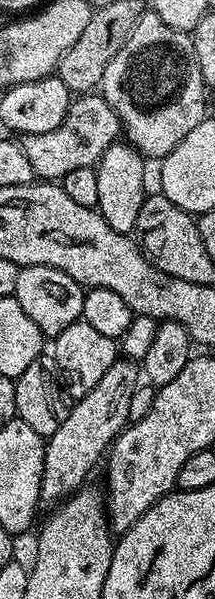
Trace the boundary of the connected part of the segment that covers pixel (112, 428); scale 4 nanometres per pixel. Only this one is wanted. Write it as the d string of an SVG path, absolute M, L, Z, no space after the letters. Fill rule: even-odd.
M120 358L108 366L104 378L88 390L88 394L77 397L69 405L60 430L46 440L44 474L42 475L42 500L61 502L87 483L86 478L94 467L99 467L104 453L122 433L128 423L128 406L132 394L140 383L140 368L135 361ZM99 459L99 460L98 460Z

